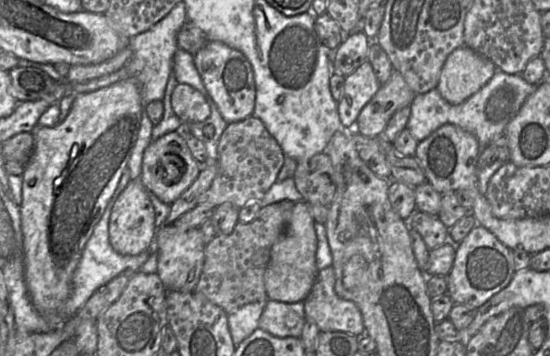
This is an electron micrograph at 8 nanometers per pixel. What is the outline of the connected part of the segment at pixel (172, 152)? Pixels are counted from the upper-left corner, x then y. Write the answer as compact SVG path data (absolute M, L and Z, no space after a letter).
M173 131L151 141L146 147L139 179L148 192L155 194L163 203L171 205L195 181L201 167L202 165L192 157L182 136Z

